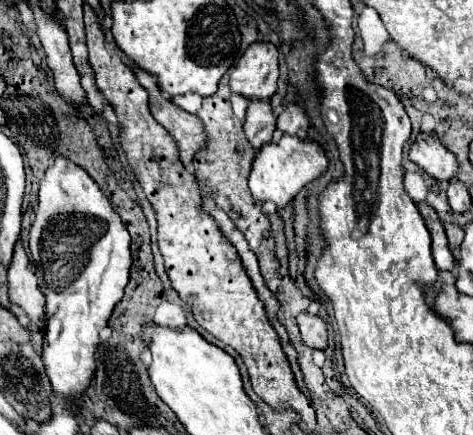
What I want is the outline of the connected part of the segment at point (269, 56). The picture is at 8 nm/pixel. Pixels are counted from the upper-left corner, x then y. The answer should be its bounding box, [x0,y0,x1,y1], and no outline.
[229,42,279,100]

